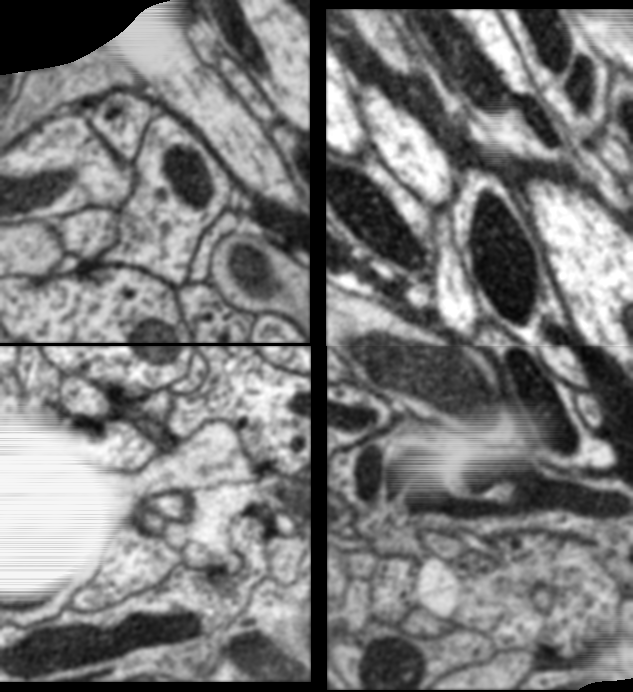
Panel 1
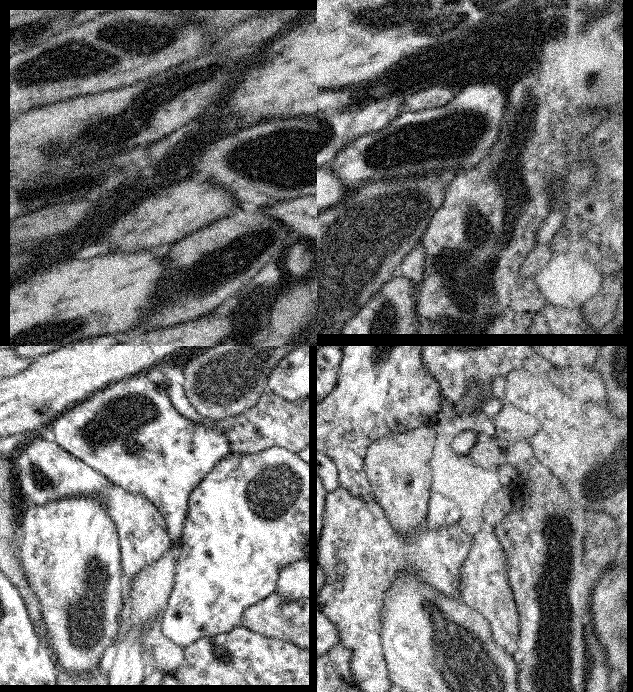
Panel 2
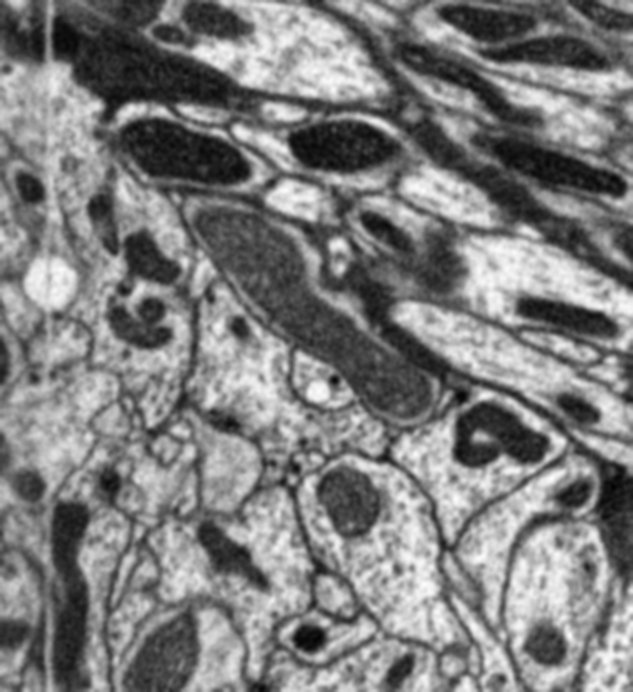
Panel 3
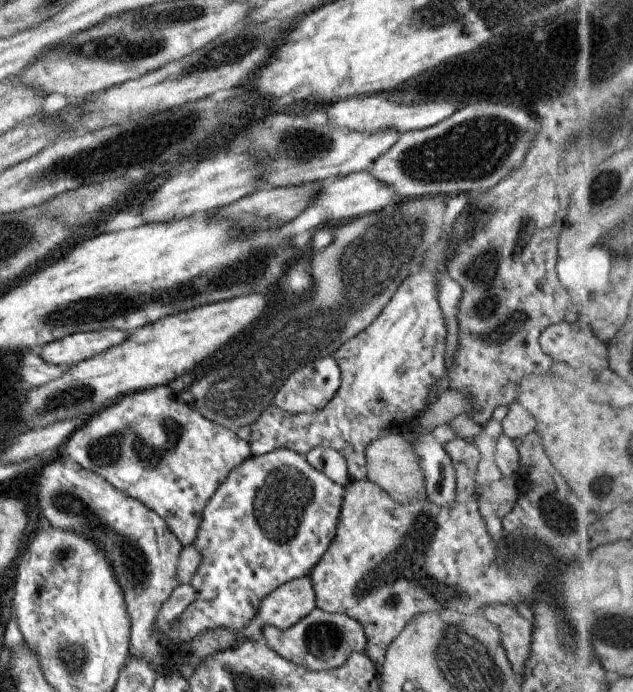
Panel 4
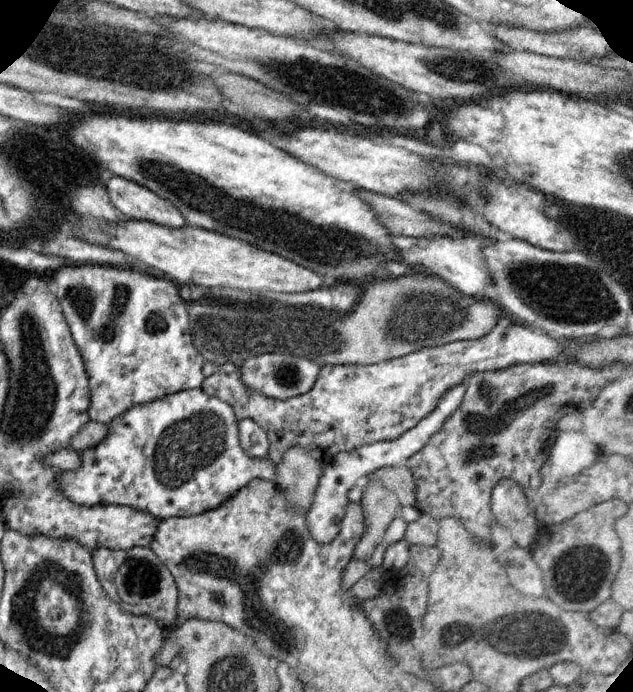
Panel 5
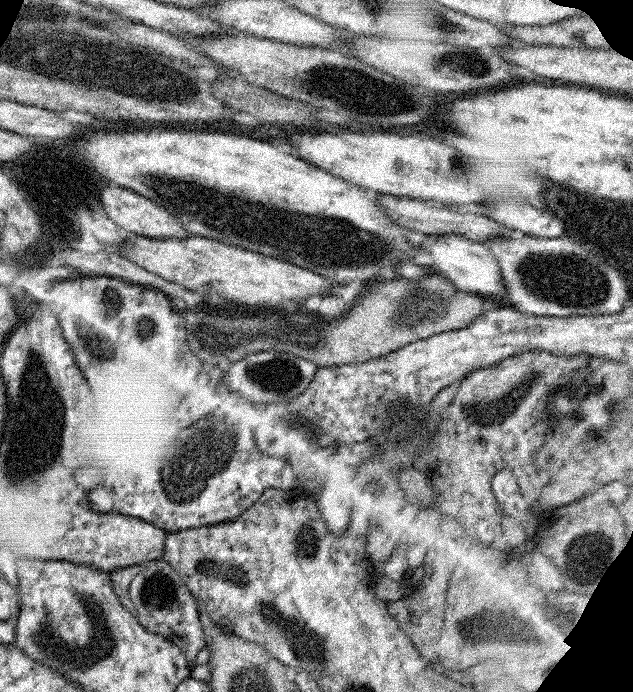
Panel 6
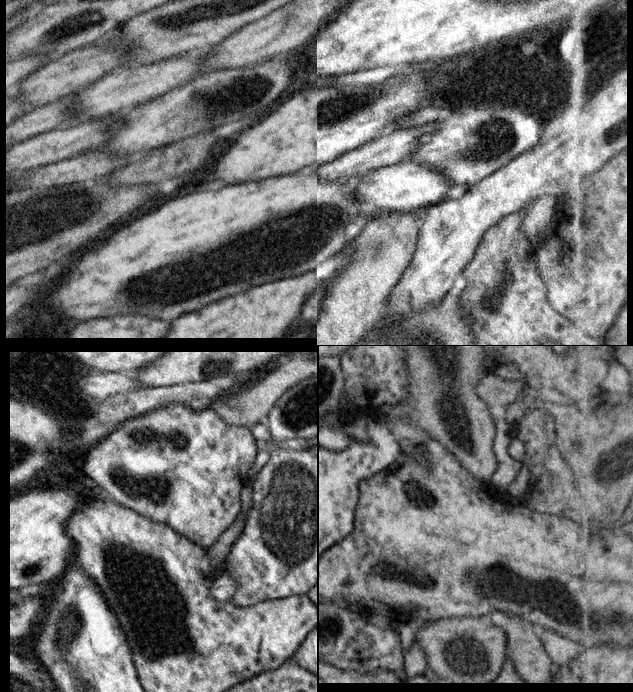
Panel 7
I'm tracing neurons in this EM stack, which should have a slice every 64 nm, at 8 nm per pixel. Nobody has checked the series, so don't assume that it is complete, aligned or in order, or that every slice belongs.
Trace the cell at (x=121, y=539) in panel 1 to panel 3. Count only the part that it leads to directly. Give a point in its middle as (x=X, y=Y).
(x=137, y=603)

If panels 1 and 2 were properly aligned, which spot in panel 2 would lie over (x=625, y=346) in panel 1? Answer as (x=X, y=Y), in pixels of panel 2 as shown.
(x=382, y=46)

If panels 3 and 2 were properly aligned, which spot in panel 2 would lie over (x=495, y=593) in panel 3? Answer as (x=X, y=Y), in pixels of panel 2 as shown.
(x=129, y=586)

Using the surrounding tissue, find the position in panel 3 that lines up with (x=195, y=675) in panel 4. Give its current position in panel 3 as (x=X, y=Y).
(x=437, y=675)

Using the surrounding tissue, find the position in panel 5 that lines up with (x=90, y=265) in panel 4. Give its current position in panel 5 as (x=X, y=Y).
(x=192, y=140)

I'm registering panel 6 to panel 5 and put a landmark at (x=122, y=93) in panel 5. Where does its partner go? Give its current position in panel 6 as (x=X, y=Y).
(x=105, y=100)

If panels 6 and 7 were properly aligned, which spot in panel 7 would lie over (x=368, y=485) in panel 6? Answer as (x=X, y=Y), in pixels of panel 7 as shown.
(x=447, y=415)

